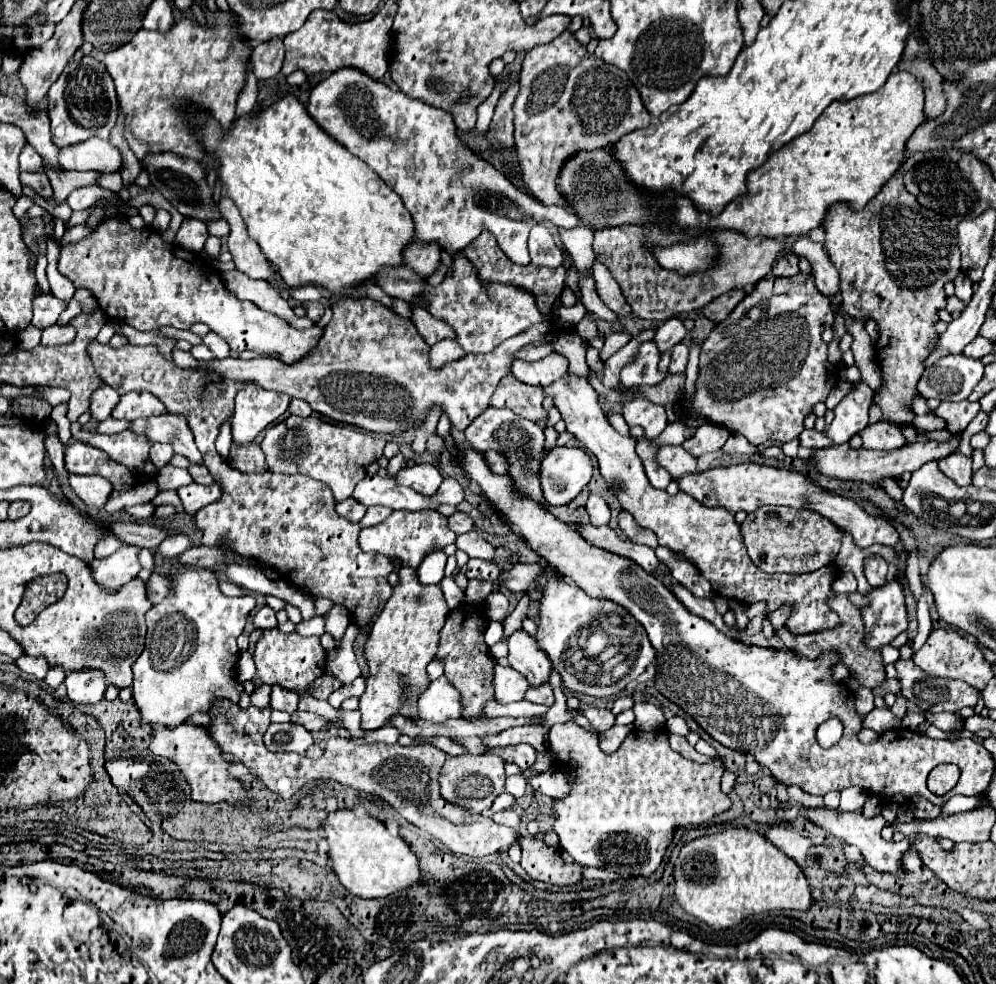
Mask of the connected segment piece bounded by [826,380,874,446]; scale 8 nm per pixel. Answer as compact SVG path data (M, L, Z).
M858 382L856 388L834 408L834 420L826 428L826 436L834 446L846 444L854 434L868 426L868 406L872 402L874 392L866 382Z

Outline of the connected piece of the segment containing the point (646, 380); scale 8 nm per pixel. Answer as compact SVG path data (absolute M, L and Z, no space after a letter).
M644 342L640 346L640 354L634 364L628 364L622 370L624 386L638 386L638 384L658 384L664 380L664 374L658 372L660 350L652 342Z

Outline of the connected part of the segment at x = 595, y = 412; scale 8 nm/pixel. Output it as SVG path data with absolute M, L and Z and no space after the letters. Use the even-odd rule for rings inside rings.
M562 376L562 380L546 386L546 396L554 398L554 404L566 422L566 430L572 432L582 442L582 446L598 458L606 484L620 482L620 486L614 490L620 506L628 510L642 528L654 530L660 546L668 546L672 552L682 552L694 566L698 566L698 570L712 584L718 596L744 604L766 600L768 612L774 612L784 602L790 602L794 606L788 620L792 634L810 634L840 624L838 616L826 604L826 598L832 596L830 584L838 576L836 570L830 570L826 566L810 574L762 572L746 554L740 526L736 524L732 514L728 514L724 508L706 508L686 492L670 496L666 490L656 490L648 482L644 466L636 454L636 440L620 436L610 426L608 418L600 410L596 390L584 378Z

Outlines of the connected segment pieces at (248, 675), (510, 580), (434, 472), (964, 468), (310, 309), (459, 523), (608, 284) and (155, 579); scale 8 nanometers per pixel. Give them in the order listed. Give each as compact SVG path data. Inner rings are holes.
M240 656L240 662L238 662L238 680L252 680L254 678L254 662L250 656Z
M542 562L532 564L516 564L512 570L506 570L500 576L500 584L504 584L512 592L524 592L530 588L530 584L538 582L538 578L544 574L546 566Z
M434 464L404 466L404 468L400 468L400 472L396 476L390 476L386 468L380 468L378 475L382 476L382 478L392 478L396 484L410 486L416 492L424 492L424 494L436 492L440 482L442 482L442 476L440 476L438 468Z
M954 452L938 462L938 468L958 486L972 484L972 458L966 458L960 452Z
M308 302L304 308L306 308L306 312L308 312L306 316L308 316L310 320L316 320L316 322L322 318L322 314L324 314L324 310L326 310L326 306L324 306L322 302Z
M454 512L454 516L448 516L448 528L454 530L456 534L464 534L472 530L472 518L464 512Z
M600 262L594 264L594 280L596 280L596 288L598 288L600 298L606 302L606 306L610 310L614 310L618 316L632 316L632 308L626 302L626 298L622 296L616 280L610 276L606 266Z
M154 572L154 574L150 576L150 580L146 582L146 588L148 588L148 600L150 600L152 604L160 604L164 598L170 596L170 590L172 590L170 584L172 584L170 578L160 576L160 574Z

